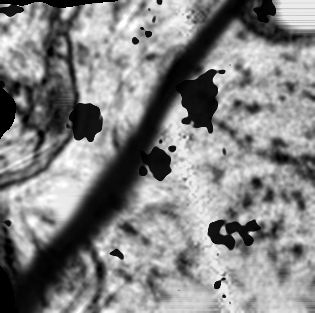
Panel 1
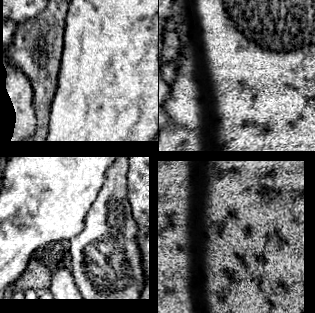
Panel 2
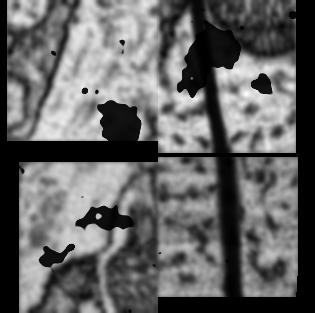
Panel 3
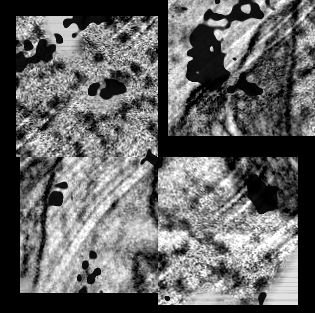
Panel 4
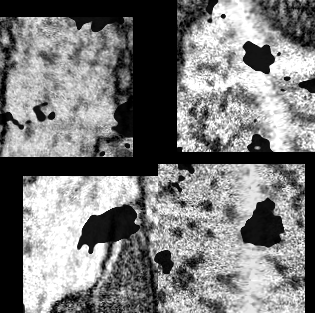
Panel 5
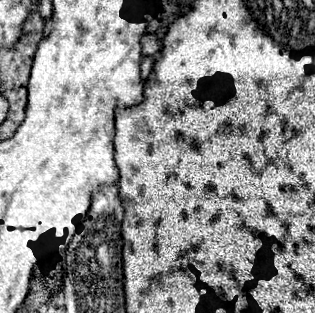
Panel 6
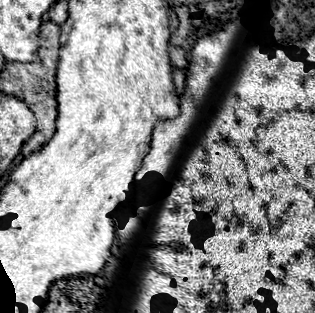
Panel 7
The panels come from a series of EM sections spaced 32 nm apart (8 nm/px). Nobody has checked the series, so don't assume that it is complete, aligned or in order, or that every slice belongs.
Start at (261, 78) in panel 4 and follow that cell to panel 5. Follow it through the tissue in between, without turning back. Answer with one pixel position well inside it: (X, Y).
(125, 310)

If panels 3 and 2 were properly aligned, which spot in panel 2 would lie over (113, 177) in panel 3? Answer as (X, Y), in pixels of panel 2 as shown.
(94, 173)

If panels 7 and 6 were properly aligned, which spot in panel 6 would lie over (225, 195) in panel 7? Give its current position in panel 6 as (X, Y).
(230, 207)

